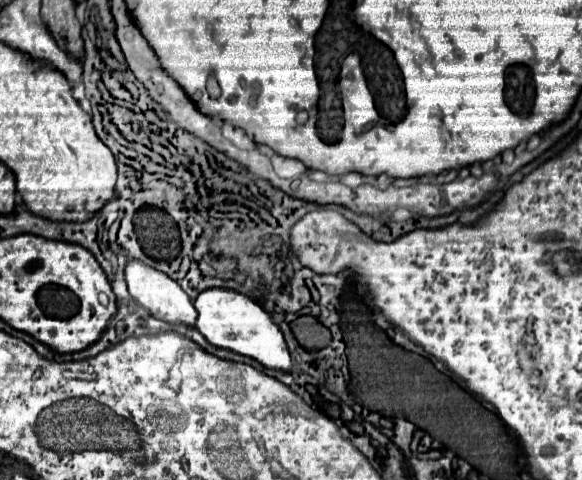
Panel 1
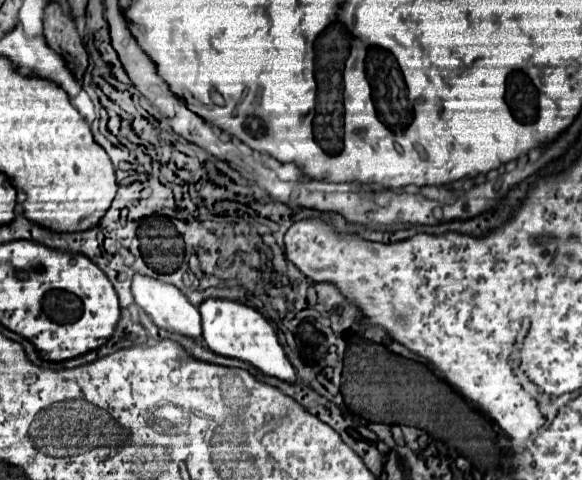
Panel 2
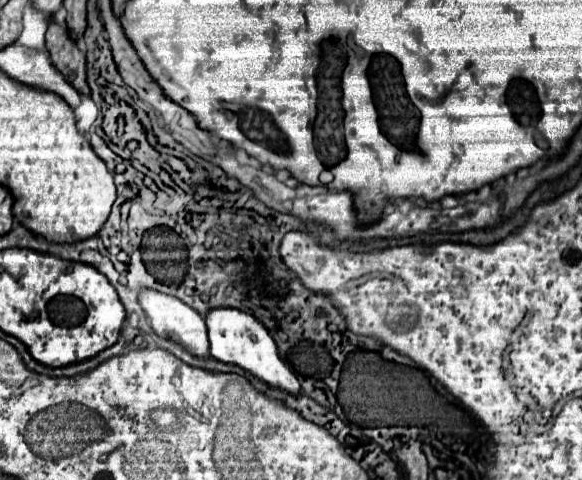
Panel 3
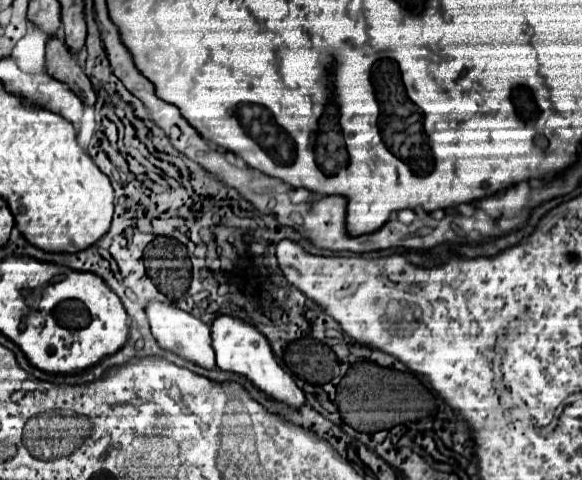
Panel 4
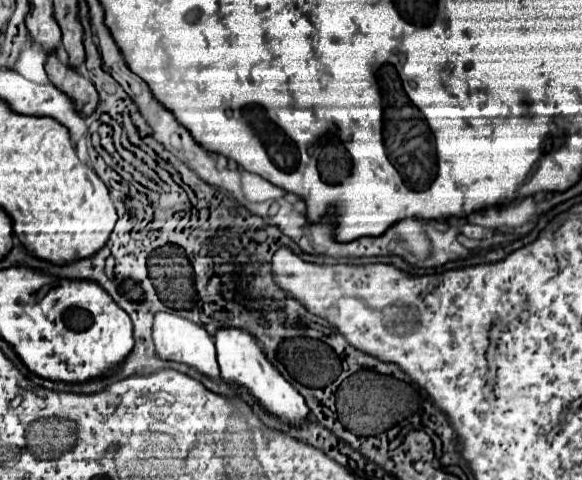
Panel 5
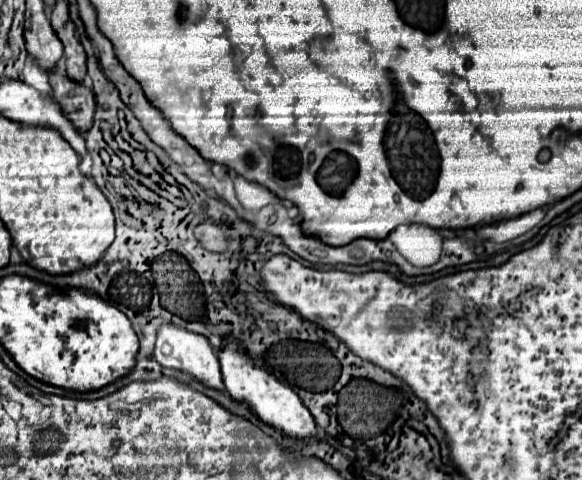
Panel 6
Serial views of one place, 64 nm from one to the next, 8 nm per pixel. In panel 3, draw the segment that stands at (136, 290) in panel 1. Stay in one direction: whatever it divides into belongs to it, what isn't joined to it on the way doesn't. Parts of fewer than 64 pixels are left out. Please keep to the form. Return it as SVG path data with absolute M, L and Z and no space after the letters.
M142 288L138 292L138 302L140 302L142 310L146 312L146 316L150 318L150 326L158 336L172 338L174 342L180 342L188 352L192 352L196 356L210 356L208 340L206 340L206 324L204 324L204 318L194 308L190 308L186 302L182 302L176 296L158 292L154 288Z

